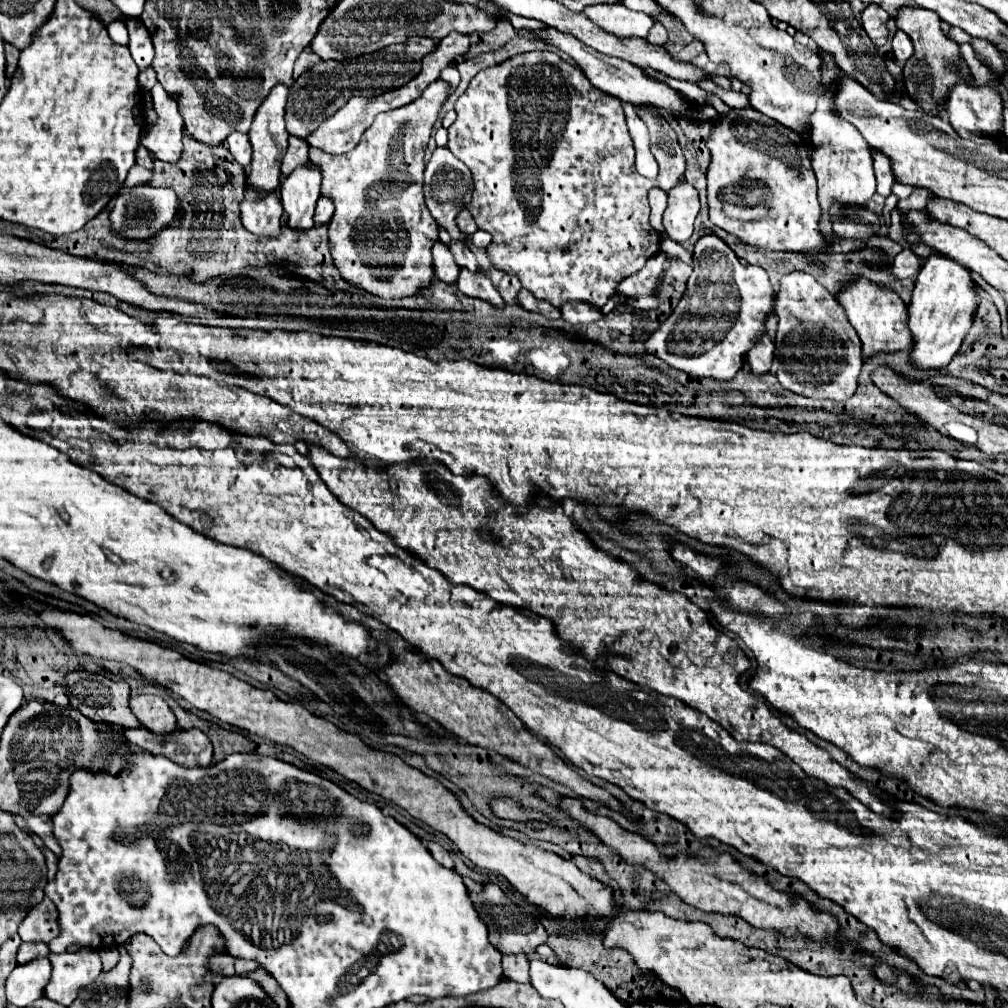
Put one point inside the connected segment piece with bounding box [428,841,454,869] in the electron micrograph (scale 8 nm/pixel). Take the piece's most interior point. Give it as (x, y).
(439, 853)

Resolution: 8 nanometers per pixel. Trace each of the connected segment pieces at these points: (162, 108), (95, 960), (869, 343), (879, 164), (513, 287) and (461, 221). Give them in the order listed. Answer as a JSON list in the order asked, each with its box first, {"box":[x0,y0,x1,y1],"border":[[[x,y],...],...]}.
[{"box":[140,83,184,161],"border":[[[160,83],[152,87],[152,99],[154,109],[158,111],[158,123],[154,127],[148,127],[142,133],[140,143],[162,161],[178,161],[182,153],[182,133],[184,133],[184,121],[178,113],[176,101],[164,91]]]},{"box":[44,949,102,1007],"border":[[[80,949],[76,953],[50,953],[48,959],[52,963],[52,977],[44,995],[66,1007],[76,999],[80,989],[92,985],[102,971],[100,955],[94,949]]]},{"box":[836,275,912,357],"border":[[[856,275],[840,285],[836,299],[840,301],[848,321],[862,341],[864,357],[872,357],[880,351],[900,351],[912,347],[912,331],[908,331],[908,305],[890,287]]]},{"box":[872,151,894,197],"border":[[[872,151],[872,157],[874,157],[874,173],[876,173],[876,183],[878,183],[876,193],[882,197],[888,197],[894,185],[892,167],[890,167],[892,163],[888,155],[882,155],[882,151]]]},{"box":[498,275,522,303],"border":[[[504,275],[504,279],[498,285],[498,291],[500,291],[500,295],[502,295],[502,299],[506,303],[516,301],[516,295],[518,295],[520,289],[522,289],[522,285],[520,285],[520,281],[518,281],[516,275]]]},{"box":[456,211,478,235],"border":[[[462,211],[462,215],[456,219],[456,223],[458,223],[460,231],[464,231],[464,233],[468,233],[468,235],[472,235],[472,233],[478,229],[476,223],[474,223],[474,219],[472,219],[472,215],[470,215],[468,211]]]}]

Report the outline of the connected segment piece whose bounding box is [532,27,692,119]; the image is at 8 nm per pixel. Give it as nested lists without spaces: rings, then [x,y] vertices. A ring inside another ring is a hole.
[[[534,29],[532,35],[544,43],[550,43],[562,51],[566,51],[574,61],[576,65],[584,71],[584,75],[590,79],[590,83],[594,87],[600,87],[602,91],[610,93],[610,95],[616,95],[618,99],[622,99],[624,103],[632,103],[632,105],[642,105],[642,103],[650,103],[654,107],[662,107],[666,111],[670,111],[672,115],[678,115],[678,117],[690,117],[690,103],[678,93],[674,91],[672,87],[660,83],[660,81],[654,81],[650,79],[640,67],[634,67],[632,63],[626,63],[624,59],[616,59],[616,57],[608,57],[608,55],[600,55],[598,51],[592,51],[592,47],[584,47],[584,43],[576,43],[576,39],[572,39],[572,35],[560,35],[560,31],[556,29]]]

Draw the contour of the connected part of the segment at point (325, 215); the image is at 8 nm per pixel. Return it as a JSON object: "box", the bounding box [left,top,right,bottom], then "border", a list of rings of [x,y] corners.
{"box":[314,199,334,225],"border":[[[318,199],[318,205],[316,205],[316,213],[314,213],[314,221],[318,223],[318,225],[322,225],[322,223],[328,223],[330,219],[332,219],[332,215],[334,215],[334,203],[332,203],[332,199]]]}

